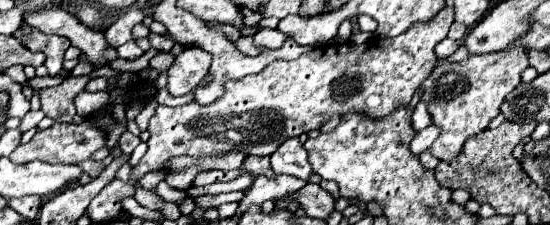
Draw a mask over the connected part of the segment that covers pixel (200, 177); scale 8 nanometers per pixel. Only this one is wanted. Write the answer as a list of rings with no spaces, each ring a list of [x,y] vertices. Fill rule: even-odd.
[[[241,167],[226,173],[222,173],[221,170],[203,171],[196,176],[195,180],[193,181],[193,185],[205,186],[214,182],[228,182],[235,179],[240,174]]]

